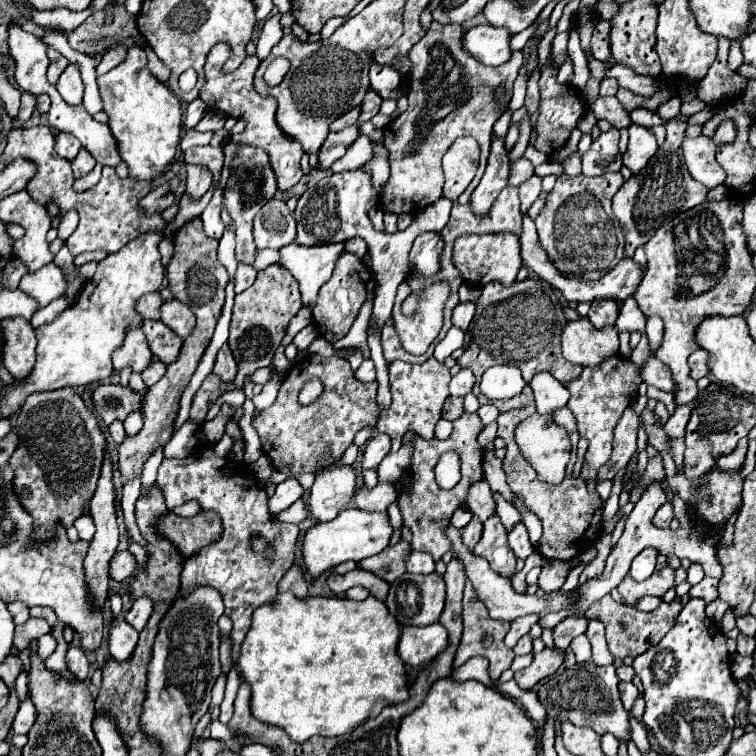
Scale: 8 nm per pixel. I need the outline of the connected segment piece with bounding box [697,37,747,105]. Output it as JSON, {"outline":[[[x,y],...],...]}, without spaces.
{"outline":[[[717,37],[718,52],[715,63],[709,67],[707,75],[697,85],[697,97],[707,103],[723,103],[729,97],[741,93],[747,85],[747,79],[739,77],[727,67],[727,54],[729,54],[731,42],[725,37]]]}

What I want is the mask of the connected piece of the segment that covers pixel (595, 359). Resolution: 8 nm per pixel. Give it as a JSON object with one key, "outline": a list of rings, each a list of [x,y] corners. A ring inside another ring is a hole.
{"outline":[[[589,319],[569,321],[561,333],[561,345],[563,357],[581,367],[601,367],[605,359],[619,355],[617,329],[595,329]]]}

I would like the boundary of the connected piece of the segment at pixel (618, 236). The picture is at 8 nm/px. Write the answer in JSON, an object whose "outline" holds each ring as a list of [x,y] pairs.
{"outline":[[[605,173],[599,177],[557,177],[535,225],[541,247],[547,251],[549,259],[559,265],[561,273],[593,281],[611,271],[625,257],[625,239],[619,221],[611,211],[611,199],[623,181],[621,173]]]}

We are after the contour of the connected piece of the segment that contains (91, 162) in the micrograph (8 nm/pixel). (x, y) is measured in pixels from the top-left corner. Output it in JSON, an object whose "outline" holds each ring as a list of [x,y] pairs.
{"outline":[[[81,149],[81,151],[77,153],[77,157],[71,161],[71,165],[73,165],[75,177],[81,177],[81,175],[89,173],[89,171],[95,167],[95,159],[93,159],[93,155],[89,155],[85,149]]]}

